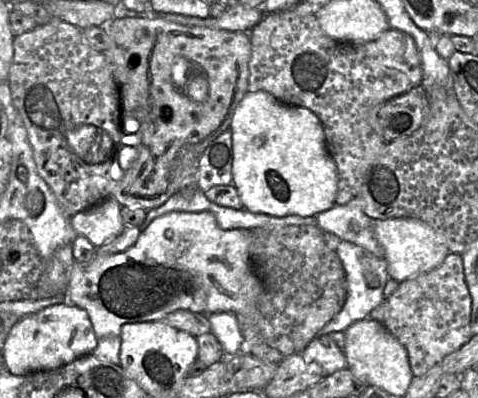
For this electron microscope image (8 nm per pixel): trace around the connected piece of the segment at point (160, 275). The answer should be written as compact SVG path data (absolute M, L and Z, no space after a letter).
M169 212L155 218L146 229L141 231L137 242L126 251L107 256L94 256L92 260L87 263L74 262L70 271L68 285L65 289L67 300L69 303L74 304L87 312L98 339L120 336L121 328L125 324L160 321L169 313L177 310L189 310L207 316L218 312L229 312L235 315L243 336L243 343L239 353L251 353L253 356L263 361L269 361L279 365L283 361L284 356L277 349L265 343L259 329L259 300L264 293L265 287L257 264L250 255L252 234L253 232L250 229L222 229L217 224L215 216L211 212Z

